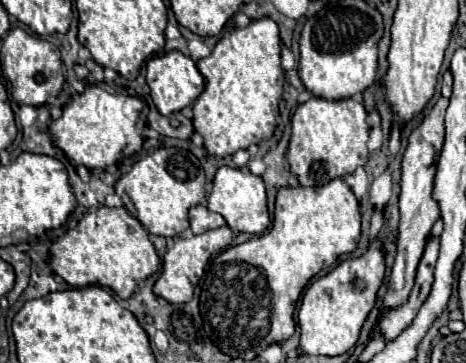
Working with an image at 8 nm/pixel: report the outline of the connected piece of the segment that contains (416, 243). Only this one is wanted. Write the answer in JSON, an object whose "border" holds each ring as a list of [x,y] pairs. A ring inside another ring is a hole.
{"border":[[[441,96],[437,100],[437,104],[431,108],[431,112],[421,120],[421,124],[411,130],[407,150],[401,158],[397,256],[395,256],[395,264],[393,264],[393,270],[389,276],[389,288],[383,296],[383,308],[399,308],[409,298],[417,264],[423,256],[431,228],[433,228],[435,220],[439,218],[439,208],[437,208],[437,202],[431,198],[431,192],[433,192],[433,178],[435,178],[435,170],[437,170],[437,156],[439,156],[439,152],[443,148],[443,140],[445,140],[443,118],[445,118],[447,104],[449,104],[449,98]]]}

